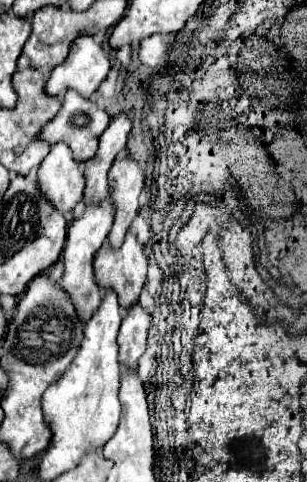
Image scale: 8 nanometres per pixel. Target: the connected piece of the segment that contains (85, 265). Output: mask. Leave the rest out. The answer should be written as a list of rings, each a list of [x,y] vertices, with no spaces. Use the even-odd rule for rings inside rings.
[[[107,198],[97,206],[87,206],[85,214],[79,220],[73,220],[67,230],[67,242],[63,248],[65,272],[63,272],[63,278],[59,280],[59,286],[69,294],[71,302],[77,310],[77,316],[83,322],[87,322],[101,304],[101,288],[93,280],[93,258],[95,258],[95,252],[103,246],[103,242],[111,230],[111,224],[113,224],[113,204]]]

